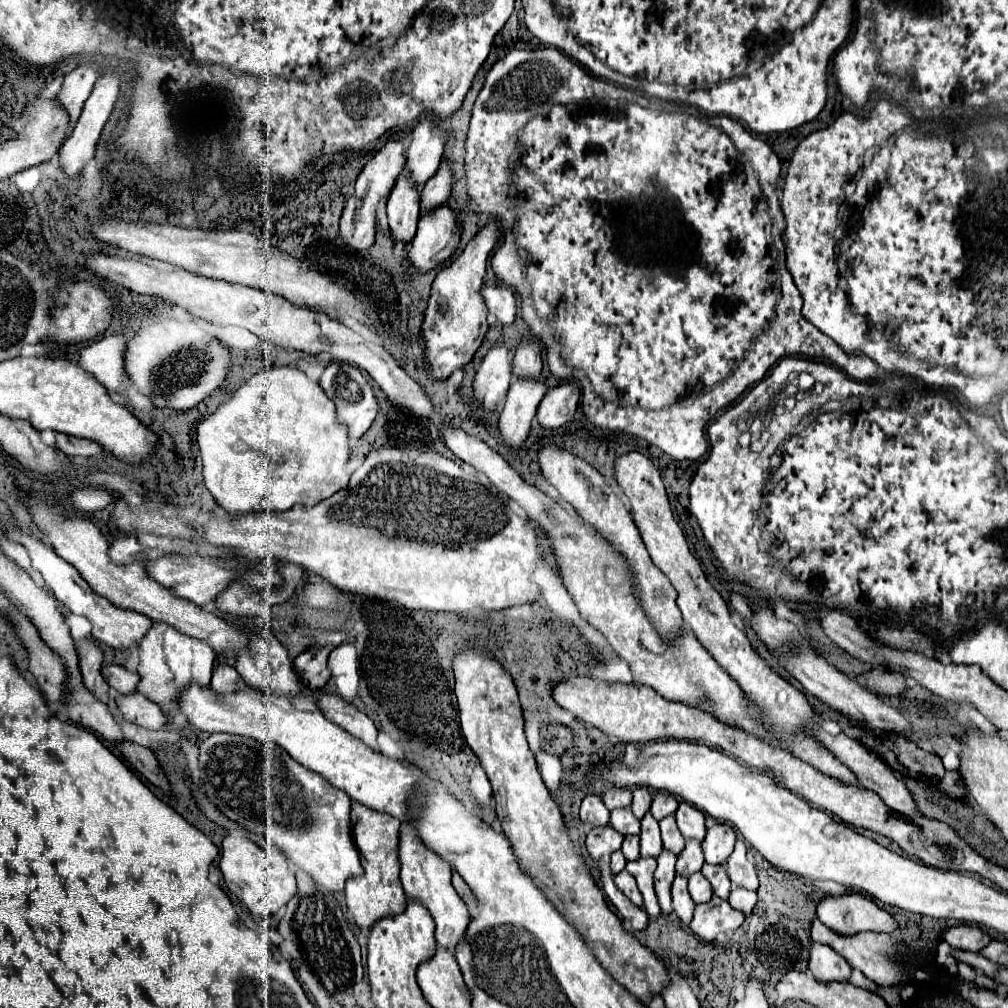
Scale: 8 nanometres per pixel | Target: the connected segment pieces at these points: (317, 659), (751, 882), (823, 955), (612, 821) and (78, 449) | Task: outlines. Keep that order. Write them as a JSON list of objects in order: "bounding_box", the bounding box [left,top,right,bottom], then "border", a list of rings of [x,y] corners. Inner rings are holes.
[{"bounding_box":[293,647,331,689],"border":[[[313,647],[293,659],[293,667],[297,669],[297,675],[301,675],[303,683],[309,689],[321,689],[329,679],[327,669],[327,657],[331,653],[331,647]]]},{"bounding_box":[727,837,759,891],"border":[[[741,837],[737,839],[735,851],[731,853],[731,857],[727,861],[727,875],[729,875],[731,883],[737,887],[745,887],[751,891],[757,891],[757,887],[759,887],[757,871],[755,871],[753,863],[747,859],[747,847]]]},{"bounding_box":[809,943,851,983],"border":[[[813,943],[811,947],[811,957],[809,957],[809,969],[813,977],[821,983],[831,983],[831,981],[849,981],[851,977],[851,967],[849,963],[835,953],[831,947]]]},{"bounding_box":[609,807,639,835],"border":[[[629,807],[613,809],[609,817],[609,825],[617,829],[621,835],[639,835],[639,821],[633,817]]]},{"bounding_box":[55,433,101,457],"border":[[[55,433],[55,439],[57,439],[57,447],[69,457],[93,457],[101,453],[101,445],[89,439],[79,439],[65,433]]]}]

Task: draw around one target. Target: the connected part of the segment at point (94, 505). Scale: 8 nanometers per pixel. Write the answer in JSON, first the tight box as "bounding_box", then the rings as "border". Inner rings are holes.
{"bounding_box":[71,487,111,513],"border":[[[79,487],[71,493],[71,505],[79,511],[85,513],[93,513],[99,509],[105,509],[107,505],[111,505],[111,495],[107,491],[101,489],[93,489],[93,487]]]}

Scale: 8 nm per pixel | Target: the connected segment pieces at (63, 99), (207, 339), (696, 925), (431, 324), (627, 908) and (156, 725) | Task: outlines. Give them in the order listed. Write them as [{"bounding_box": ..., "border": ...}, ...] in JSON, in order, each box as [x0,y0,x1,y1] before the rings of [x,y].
[{"bounding_box":[55,67,97,127],"border":[[[77,67],[75,71],[71,71],[65,77],[61,91],[55,97],[61,103],[61,107],[67,109],[71,127],[77,123],[81,109],[83,109],[83,103],[87,101],[87,97],[93,91],[95,79],[97,79],[97,71],[93,67]]]},{"bounding_box":[125,317,229,411],"border":[[[161,317],[157,323],[139,329],[127,343],[125,369],[131,383],[147,395],[155,407],[169,407],[187,411],[197,407],[209,393],[213,393],[227,377],[229,353],[207,329],[197,321],[181,321],[175,317]]]},{"bounding_box":[689,897,745,943],"border":[[[713,897],[709,903],[701,903],[695,907],[689,929],[705,943],[713,943],[717,935],[735,931],[743,923],[743,919],[745,915],[741,911],[735,911],[725,899]]]},{"bounding_box":[421,221,499,379],"border":[[[491,221],[475,235],[473,241],[469,241],[465,251],[449,267],[437,273],[433,281],[421,325],[421,339],[425,343],[431,377],[435,379],[447,379],[453,371],[467,365],[483,343],[487,331],[487,307],[481,297],[481,285],[487,269],[487,257],[491,255],[497,239],[499,227]]]},{"bounding_box":[601,865,649,931],"border":[[[601,865],[601,879],[603,879],[603,891],[605,891],[605,895],[607,895],[609,901],[615,905],[615,909],[621,913],[623,921],[627,923],[627,927],[629,927],[631,931],[641,931],[641,929],[645,929],[645,927],[647,927],[647,921],[649,921],[647,913],[645,913],[643,909],[635,907],[635,905],[615,887],[615,883],[613,883],[613,879],[611,879],[609,867],[603,867],[603,865]]]},{"bounding_box":[115,693,167,731],"border":[[[133,693],[133,697],[117,695],[115,703],[117,703],[119,717],[123,721],[131,721],[145,729],[155,729],[155,731],[165,727],[167,723],[163,711],[157,705],[153,705],[153,701],[145,699],[141,693]]]}]

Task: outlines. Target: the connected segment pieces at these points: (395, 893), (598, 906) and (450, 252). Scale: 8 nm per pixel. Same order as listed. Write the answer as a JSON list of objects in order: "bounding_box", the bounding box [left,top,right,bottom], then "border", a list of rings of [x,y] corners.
[{"bounding_box":[345,801,407,929],"border":[[[353,801],[351,821],[353,821],[353,835],[361,851],[361,865],[365,873],[361,877],[347,881],[345,903],[355,925],[359,925],[361,929],[371,929],[375,921],[403,913],[407,905],[407,897],[399,881],[399,857],[397,857],[401,821],[391,815],[373,811],[357,801]]]},{"bounding_box":[453,649,669,1003],"border":[[[477,649],[457,655],[453,671],[463,737],[481,761],[481,767],[493,785],[497,819],[501,821],[501,831],[519,859],[519,867],[533,879],[555,909],[559,909],[559,913],[583,935],[601,967],[607,969],[621,987],[625,987],[641,1003],[647,1003],[653,995],[661,995],[661,991],[669,985],[667,967],[649,947],[641,945],[633,933],[623,929],[619,917],[607,907],[595,879],[583,867],[583,861],[569,839],[563,815],[549,795],[535,757],[527,745],[521,705],[511,675],[493,661],[493,657],[487,657],[487,651]]]},{"bounding_box":[409,207,461,273],"border":[[[437,207],[419,219],[417,235],[411,241],[409,261],[417,273],[427,273],[451,259],[457,251],[461,231],[449,207]]]}]

